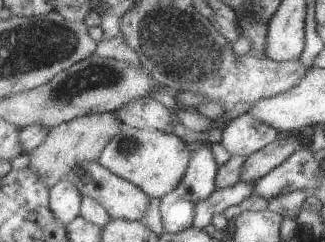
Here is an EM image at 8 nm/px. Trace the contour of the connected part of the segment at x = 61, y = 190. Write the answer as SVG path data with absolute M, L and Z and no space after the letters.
M69 179L52 188L52 208L57 218L71 224L82 216L85 194Z

